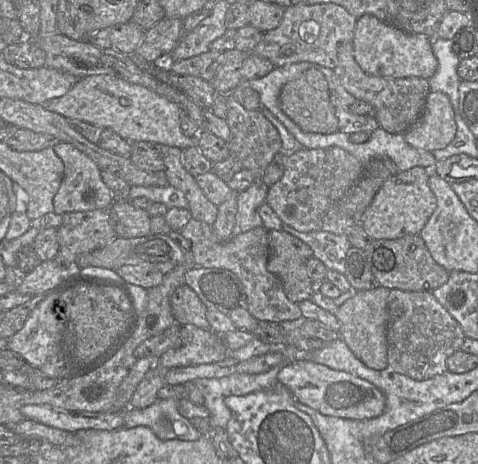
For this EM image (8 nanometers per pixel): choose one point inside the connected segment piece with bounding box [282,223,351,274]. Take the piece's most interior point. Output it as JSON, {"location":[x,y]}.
{"location":[329,248]}

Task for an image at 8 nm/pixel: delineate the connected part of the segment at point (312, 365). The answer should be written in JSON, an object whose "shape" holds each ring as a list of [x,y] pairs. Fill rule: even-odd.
{"shape":[[[303,358],[290,361],[281,367],[277,379],[295,399],[324,415],[369,419],[379,416],[385,409],[384,394],[369,381]]]}

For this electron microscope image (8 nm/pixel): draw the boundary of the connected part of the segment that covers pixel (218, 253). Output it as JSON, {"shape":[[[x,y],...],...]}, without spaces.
{"shape":[[[192,218],[180,230],[180,234],[192,244],[191,252],[195,266],[226,269],[239,278],[246,294],[248,310],[258,321],[280,323],[302,316],[299,305],[287,298],[280,279],[267,270],[270,248],[268,230],[264,227],[257,227],[230,237],[225,242],[218,242],[209,224]]]}

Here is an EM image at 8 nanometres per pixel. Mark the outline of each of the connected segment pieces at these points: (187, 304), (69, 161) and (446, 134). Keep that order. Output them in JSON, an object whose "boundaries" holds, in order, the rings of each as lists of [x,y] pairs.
{"boundaries":[[[[182,284],[172,293],[170,305],[176,323],[192,324],[204,330],[211,330],[206,318],[207,307],[188,285]]],[[[60,142],[53,147],[64,164],[64,176],[57,194],[53,199],[56,214],[109,209],[114,203],[112,192],[101,177],[101,170],[96,163],[71,144]]],[[[430,91],[421,117],[403,135],[410,146],[433,152],[444,149],[456,131],[454,110],[448,96]]]]}

